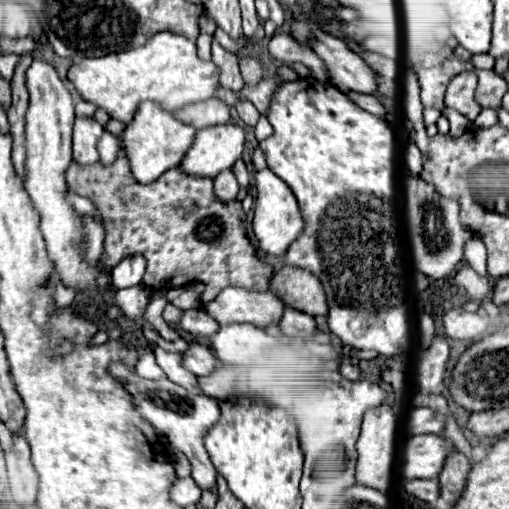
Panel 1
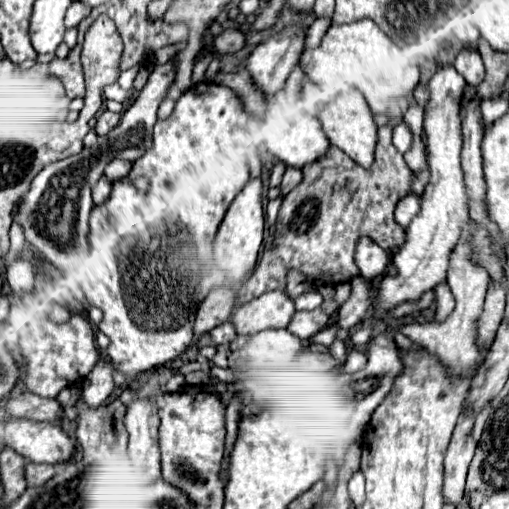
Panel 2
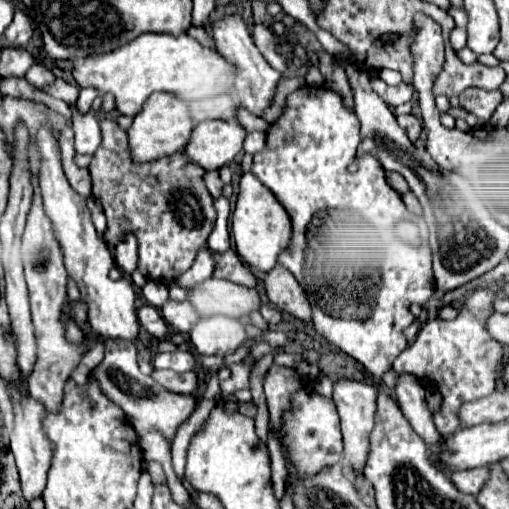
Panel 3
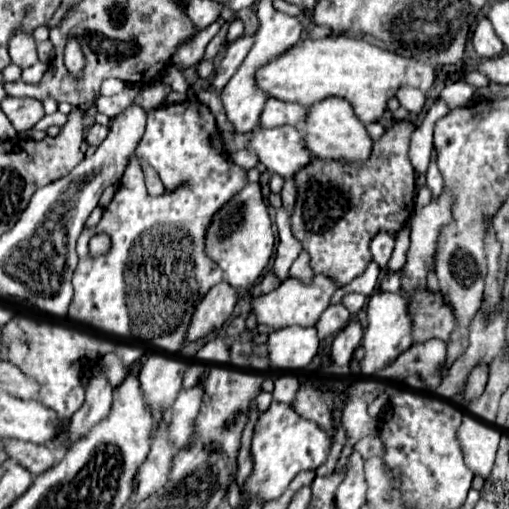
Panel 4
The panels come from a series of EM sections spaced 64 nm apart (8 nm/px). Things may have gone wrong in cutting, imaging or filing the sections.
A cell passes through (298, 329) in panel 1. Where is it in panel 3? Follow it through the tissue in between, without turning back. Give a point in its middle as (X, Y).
(273, 317)

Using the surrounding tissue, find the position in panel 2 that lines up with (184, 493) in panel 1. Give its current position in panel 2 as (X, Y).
(354, 482)

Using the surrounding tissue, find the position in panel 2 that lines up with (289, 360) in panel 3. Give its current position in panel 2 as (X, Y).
(210, 374)

